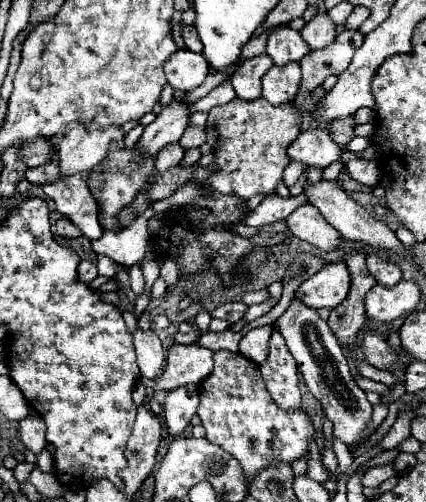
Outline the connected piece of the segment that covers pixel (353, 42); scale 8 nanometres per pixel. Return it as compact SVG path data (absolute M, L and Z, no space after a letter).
M343 30L327 48L311 50L309 54L305 54L303 60L299 62L303 70L299 90L313 92L317 86L323 84L327 76L343 74L355 50L363 44L363 38L365 36L359 30Z

